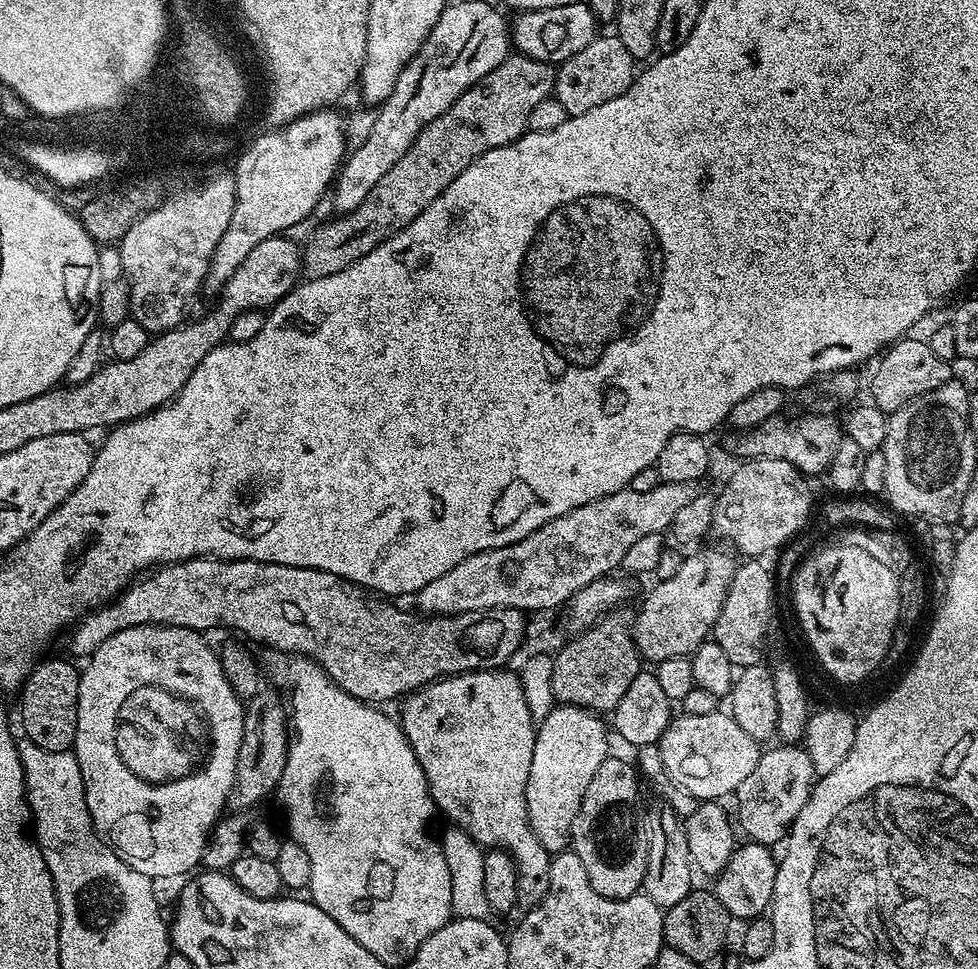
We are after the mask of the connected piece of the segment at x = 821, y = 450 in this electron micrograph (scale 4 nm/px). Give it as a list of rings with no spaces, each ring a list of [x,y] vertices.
[[[808,412],[797,420],[784,420],[783,415],[768,418],[758,427],[749,428],[747,432],[728,430],[722,438],[723,448],[739,459],[760,459],[762,457],[778,458],[790,462],[805,477],[813,478],[827,473],[842,439],[842,424],[828,412]]]

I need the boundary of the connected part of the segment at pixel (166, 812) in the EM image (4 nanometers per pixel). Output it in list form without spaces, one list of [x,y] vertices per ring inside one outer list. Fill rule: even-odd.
[[[165,624],[134,626],[130,630],[120,630],[118,634],[114,634],[114,638],[106,638],[106,642],[102,642],[102,646],[98,646],[98,650],[94,650],[91,656],[87,657],[85,664],[88,665],[80,668],[80,684],[92,684],[100,688],[100,696],[114,696],[114,698],[78,698],[78,702],[96,702],[96,708],[78,708],[78,734],[74,745],[78,770],[82,770],[86,810],[90,810],[92,825],[104,842],[109,844],[131,868],[138,870],[138,874],[146,874],[153,878],[184,875],[187,877],[193,871],[191,868],[200,864],[212,827],[225,815],[230,786],[234,782],[234,766],[238,762],[238,746],[242,746],[245,705],[234,694],[220,665],[219,655],[204,639],[201,633],[189,628]],[[140,788],[148,788],[148,796],[140,796]]]

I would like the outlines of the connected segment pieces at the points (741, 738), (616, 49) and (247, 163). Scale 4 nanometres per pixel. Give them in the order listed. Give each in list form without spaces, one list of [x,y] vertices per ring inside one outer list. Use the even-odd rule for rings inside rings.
[[[717,710],[710,714],[692,714],[686,716],[683,714],[677,715],[668,723],[668,728],[662,734],[662,738],[658,741],[660,745],[660,757],[662,758],[662,772],[663,775],[668,775],[667,779],[676,787],[686,790],[697,802],[720,802],[725,798],[723,796],[731,797],[738,790],[738,786],[742,786],[742,781],[754,771],[755,764],[758,763],[758,758],[762,751],[761,745],[754,738],[750,738],[750,734],[746,734],[746,730],[742,730],[742,726],[738,726],[738,722],[734,722],[734,718],[727,711]]]
[[[614,34],[597,35],[586,50],[578,50],[574,58],[566,58],[555,69],[556,87],[554,99],[562,102],[569,116],[586,114],[586,110],[594,110],[594,106],[602,106],[602,102],[610,102],[610,98],[618,98],[630,85],[638,72],[637,61],[633,60],[630,50],[622,46],[622,42]]]
[[[336,110],[311,112],[282,128],[268,130],[237,158],[234,214],[230,214],[230,226],[226,226],[226,234],[212,255],[209,285],[223,286],[258,242],[287,233],[287,228],[302,223],[319,206],[320,199],[325,199],[346,159],[344,120],[332,111]]]

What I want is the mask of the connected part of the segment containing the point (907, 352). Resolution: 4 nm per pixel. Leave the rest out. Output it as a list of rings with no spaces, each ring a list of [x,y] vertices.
[[[905,338],[897,340],[879,357],[880,365],[872,376],[871,403],[882,409],[885,414],[898,411],[906,402],[926,394],[930,390],[938,390],[946,381],[953,379],[953,365],[949,361],[938,358],[934,350],[930,350],[927,339],[912,340]]]

